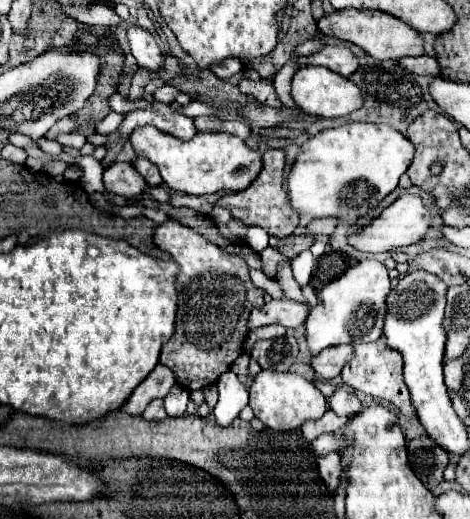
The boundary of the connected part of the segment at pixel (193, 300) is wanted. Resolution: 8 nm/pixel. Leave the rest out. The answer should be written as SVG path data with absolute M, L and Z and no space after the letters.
M168 219L164 225L158 225L154 243L162 251L170 253L180 265L180 275L176 281L176 331L162 347L160 363L176 375L178 385L188 391L198 391L214 385L218 377L240 357L242 343L248 335L250 311L264 305L264 291L254 287L248 277L248 265L238 255L222 251L218 245L206 241L202 235L180 225L178 221Z

